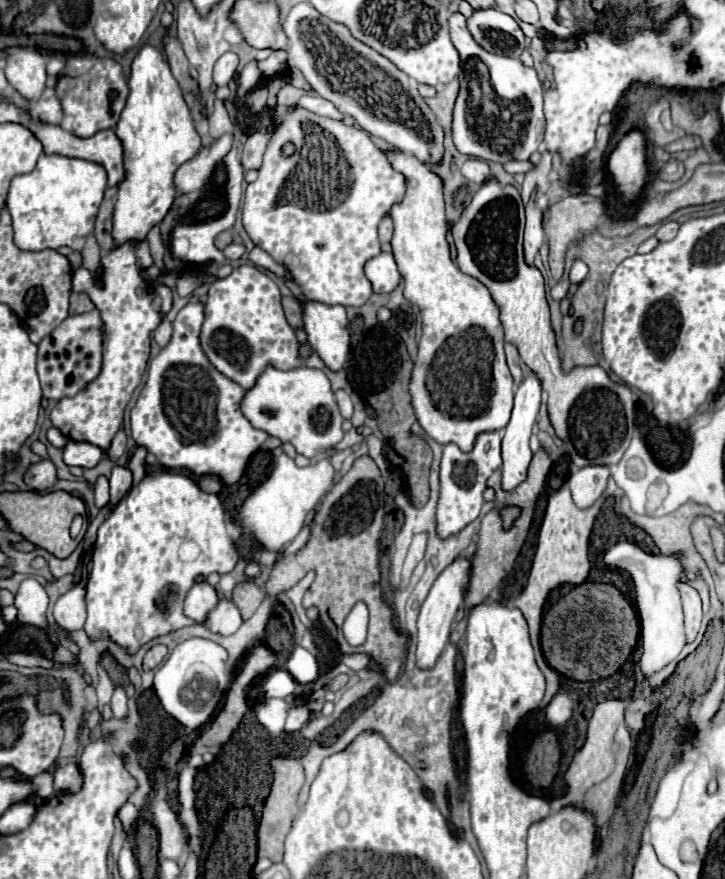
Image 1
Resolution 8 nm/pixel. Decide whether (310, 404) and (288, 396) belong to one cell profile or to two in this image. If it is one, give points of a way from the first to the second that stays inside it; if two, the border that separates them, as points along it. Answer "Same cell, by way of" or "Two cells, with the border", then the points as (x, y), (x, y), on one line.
Same cell, by way of (299, 403)

